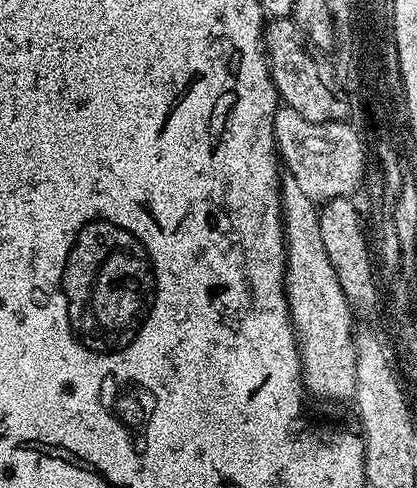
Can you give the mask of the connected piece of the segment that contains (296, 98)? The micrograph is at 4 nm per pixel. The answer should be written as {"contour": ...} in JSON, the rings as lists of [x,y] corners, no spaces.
{"contour":[[[271,19],[265,25],[264,39],[268,49],[270,77],[274,89],[278,91],[278,99],[285,107],[296,110],[300,118],[317,124],[329,120],[345,121],[349,117],[346,115],[352,110],[352,104],[347,93],[342,93],[342,84],[330,65],[331,57],[325,51],[315,48],[309,36],[294,25],[293,19]]]}

